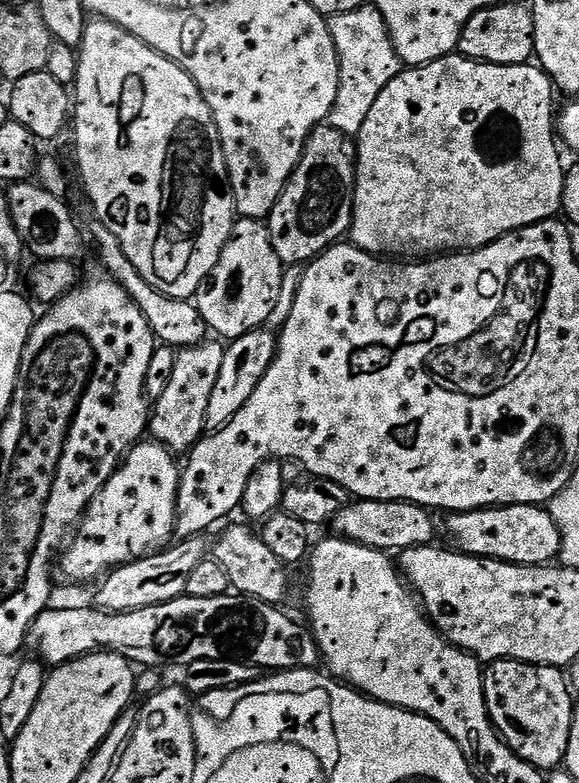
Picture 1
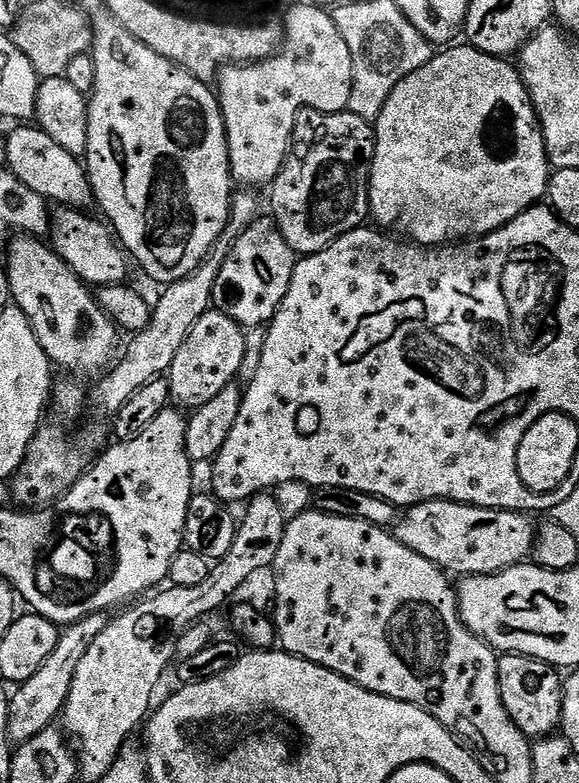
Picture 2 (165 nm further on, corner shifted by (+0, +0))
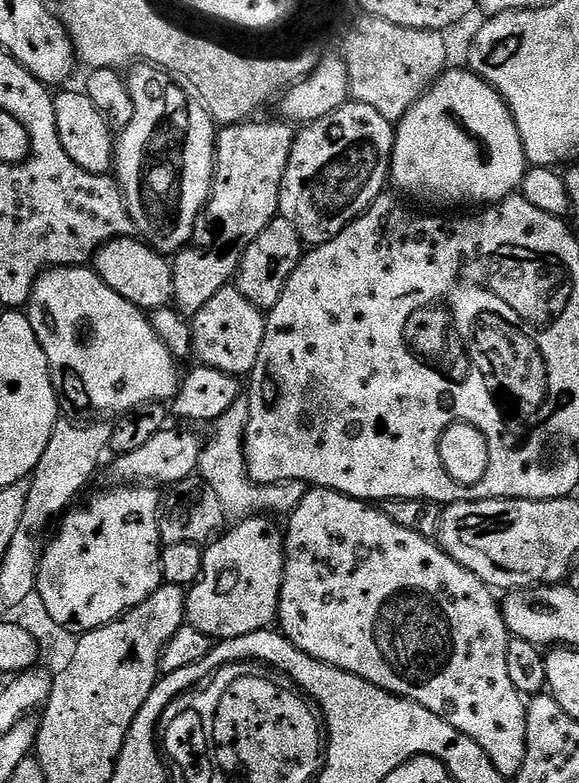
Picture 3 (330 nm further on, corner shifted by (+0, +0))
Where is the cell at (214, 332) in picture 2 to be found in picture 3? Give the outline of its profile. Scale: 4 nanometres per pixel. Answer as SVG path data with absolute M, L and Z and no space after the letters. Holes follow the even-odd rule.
M235 286L218 290L218 294L214 294L214 298L210 298L210 302L206 302L206 306L202 306L202 310L198 310L196 315L191 317L192 356L200 359L197 361L203 367L222 370L237 378L247 377L258 362L258 350L262 350L265 319L265 313L256 308L254 302L250 302L250 298L246 298L246 294L242 294Z

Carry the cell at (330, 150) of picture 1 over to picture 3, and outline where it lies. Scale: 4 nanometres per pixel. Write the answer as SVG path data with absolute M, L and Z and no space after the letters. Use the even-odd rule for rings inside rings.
M349 102L338 110L317 120L307 121L304 129L296 132L296 140L290 150L290 162L286 162L286 174L282 178L279 215L298 230L305 245L325 244L334 238L350 222L354 222L385 191L392 171L392 151L396 141L393 121L382 118L374 106Z

